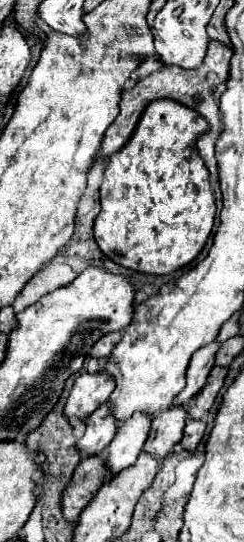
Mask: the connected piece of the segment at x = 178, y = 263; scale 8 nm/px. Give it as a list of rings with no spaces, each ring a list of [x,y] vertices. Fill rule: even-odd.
[[[156,99],[142,113],[128,143],[110,155],[94,239],[114,263],[166,275],[188,265],[202,251],[216,215],[210,175],[196,149],[196,139],[208,129],[206,119],[194,109],[172,99]]]

